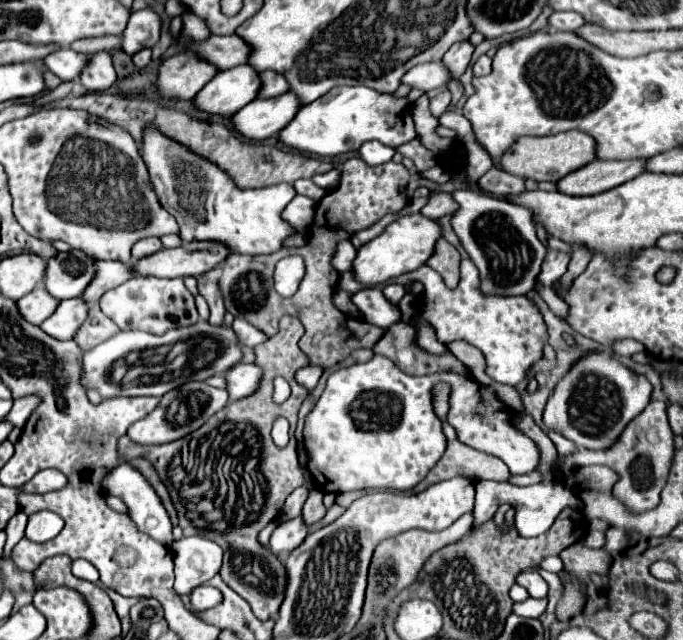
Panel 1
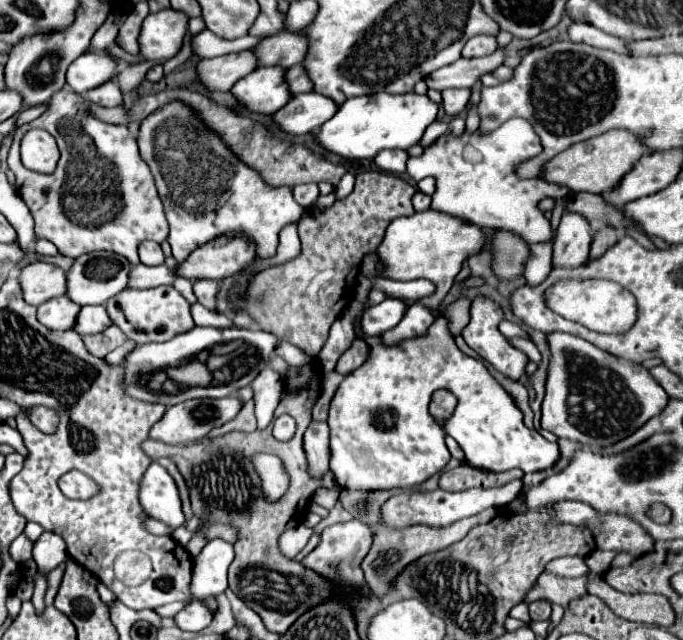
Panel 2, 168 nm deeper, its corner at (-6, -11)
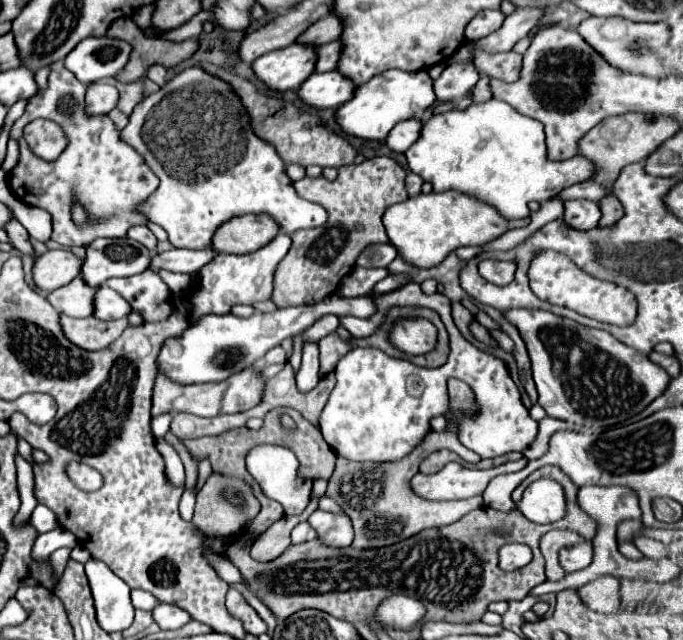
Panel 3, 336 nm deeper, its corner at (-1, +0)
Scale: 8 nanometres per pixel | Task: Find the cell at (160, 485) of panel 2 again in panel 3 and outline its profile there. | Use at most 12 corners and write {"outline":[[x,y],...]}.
{"outline":[[163,438],[157,450],[165,460],[165,478],[175,488],[185,486],[177,452]]}

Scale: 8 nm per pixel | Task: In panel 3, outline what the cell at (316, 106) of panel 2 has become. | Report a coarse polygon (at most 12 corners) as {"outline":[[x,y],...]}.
{"outline":[[313,72],[297,90],[311,108],[337,108],[355,86],[339,72]]}

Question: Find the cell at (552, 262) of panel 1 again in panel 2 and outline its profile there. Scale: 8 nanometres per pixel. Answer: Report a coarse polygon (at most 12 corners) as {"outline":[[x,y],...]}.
{"outline":[[564,211],[554,241],[554,267],[588,259],[592,229]]}

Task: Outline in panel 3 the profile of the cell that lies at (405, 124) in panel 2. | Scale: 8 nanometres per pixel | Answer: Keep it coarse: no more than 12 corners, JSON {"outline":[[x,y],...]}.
{"outline":[[391,70],[355,88],[339,128],[385,140],[435,102],[427,70]]}

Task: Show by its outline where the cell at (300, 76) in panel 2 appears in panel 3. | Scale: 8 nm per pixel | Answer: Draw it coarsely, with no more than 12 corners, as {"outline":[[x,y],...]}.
{"outline":[[339,42],[315,48],[315,72],[335,70]]}

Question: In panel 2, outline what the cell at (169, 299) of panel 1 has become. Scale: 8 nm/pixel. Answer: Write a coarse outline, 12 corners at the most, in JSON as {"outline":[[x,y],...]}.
{"outline":[[172,285],[124,289],[108,299],[112,321],[138,345],[194,327]]}

